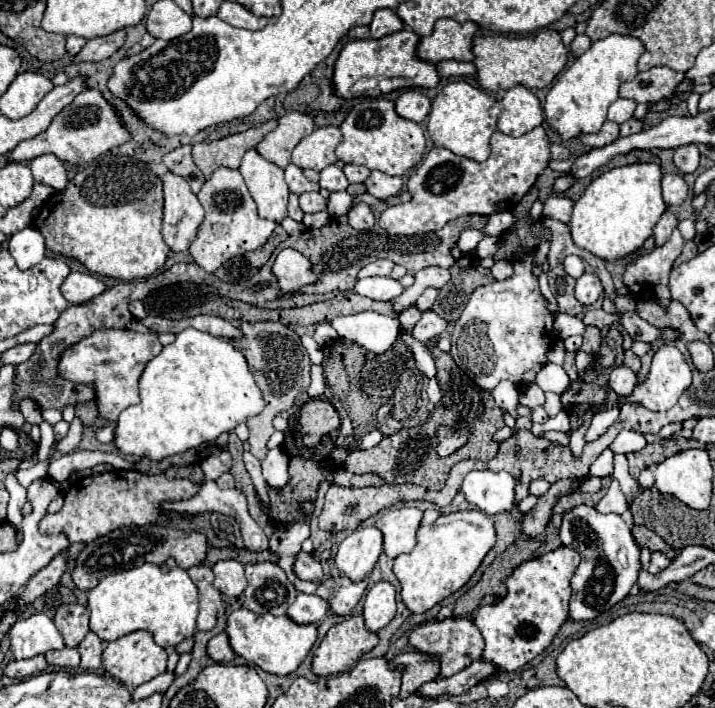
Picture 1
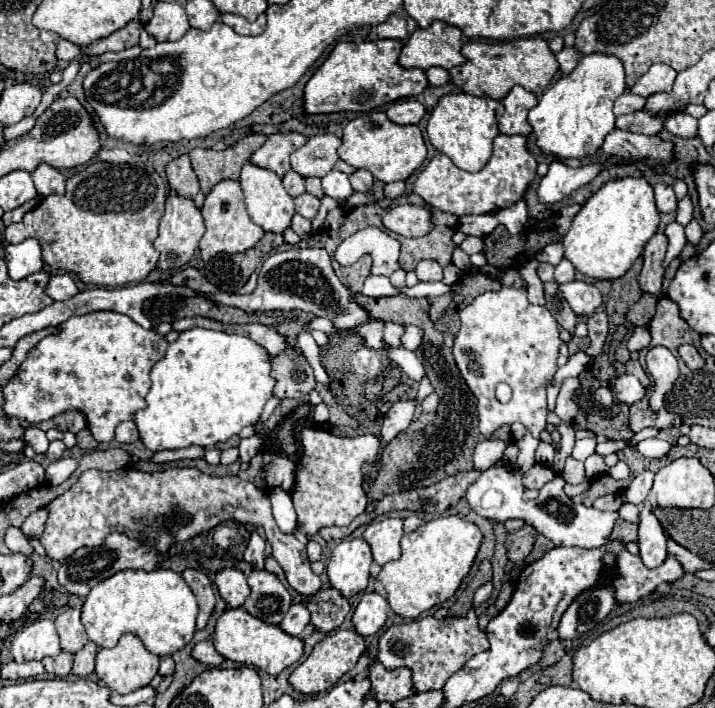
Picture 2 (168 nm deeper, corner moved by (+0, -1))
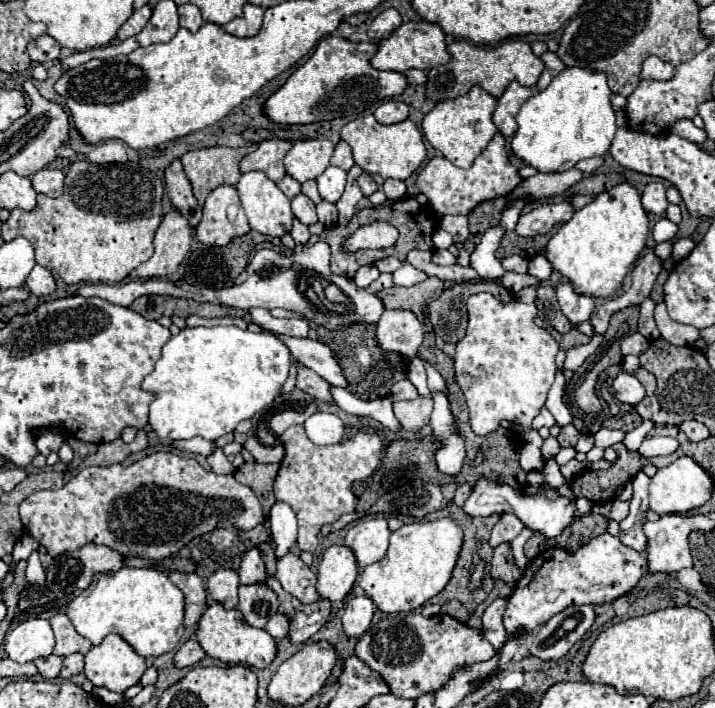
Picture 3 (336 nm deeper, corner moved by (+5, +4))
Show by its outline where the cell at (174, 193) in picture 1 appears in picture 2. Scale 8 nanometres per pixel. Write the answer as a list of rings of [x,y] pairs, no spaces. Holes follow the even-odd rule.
[[[170,192],[166,196],[166,210],[160,218],[160,234],[154,242],[154,248],[160,252],[160,260],[158,260],[158,268],[160,270],[172,270],[172,268],[180,268],[184,264],[188,264],[188,260],[194,256],[200,238],[204,236],[204,218],[200,214],[200,208],[196,208],[196,204],[178,194],[178,192]]]

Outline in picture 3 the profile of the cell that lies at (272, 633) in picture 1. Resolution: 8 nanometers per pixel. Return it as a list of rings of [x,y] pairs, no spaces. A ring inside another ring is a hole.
[[[219,603],[207,607],[205,613],[201,615],[199,625],[197,625],[197,641],[209,657],[213,657],[221,663],[231,663],[231,665],[241,663],[241,665],[247,665],[247,667],[263,669],[263,667],[269,667],[269,663],[277,655],[275,639],[271,639],[271,635],[267,635],[267,631],[255,629],[255,627],[243,623],[243,617],[239,615],[237,609],[227,611]]]

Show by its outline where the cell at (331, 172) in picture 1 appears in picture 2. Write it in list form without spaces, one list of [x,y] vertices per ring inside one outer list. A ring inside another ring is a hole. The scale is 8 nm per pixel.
[[[330,170],[322,178],[322,190],[324,190],[326,196],[332,196],[334,200],[344,200],[344,198],[348,198],[354,192],[352,186],[350,186],[348,176],[338,172],[338,170]]]

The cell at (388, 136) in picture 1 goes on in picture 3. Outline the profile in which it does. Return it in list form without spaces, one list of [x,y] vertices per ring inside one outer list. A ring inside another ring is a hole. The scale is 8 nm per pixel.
[[[373,115],[357,117],[343,127],[341,139],[351,145],[353,159],[357,165],[361,165],[365,173],[371,173],[371,175],[377,173],[383,179],[403,179],[405,181],[421,167],[421,163],[427,157],[423,135],[411,119],[405,119],[395,125],[381,125],[375,121]]]

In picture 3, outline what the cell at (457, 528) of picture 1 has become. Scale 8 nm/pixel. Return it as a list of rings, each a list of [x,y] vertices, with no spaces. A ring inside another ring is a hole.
[[[451,519],[417,521],[403,525],[401,529],[391,533],[385,557],[363,569],[359,585],[379,611],[385,613],[413,611],[443,591],[443,587],[451,579],[451,571],[461,551],[461,543],[463,531]]]

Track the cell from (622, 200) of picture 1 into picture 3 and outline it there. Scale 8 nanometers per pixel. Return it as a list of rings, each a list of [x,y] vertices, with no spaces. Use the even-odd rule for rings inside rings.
[[[621,183],[613,191],[605,191],[605,193],[597,195],[593,203],[589,203],[583,209],[579,209],[571,217],[571,221],[567,221],[549,239],[547,249],[545,249],[545,257],[553,265],[553,271],[561,273],[573,285],[575,293],[589,295],[589,297],[611,297],[611,295],[615,295],[621,289],[623,279],[633,269],[639,253],[645,247],[647,233],[649,233],[649,221],[647,221],[645,209],[641,205],[639,191],[635,187],[631,187],[629,183]]]

